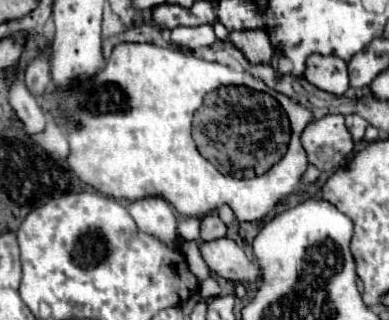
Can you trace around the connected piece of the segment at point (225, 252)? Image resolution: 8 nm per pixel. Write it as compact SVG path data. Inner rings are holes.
M217 239L201 243L201 253L209 269L219 277L241 283L261 281L261 269L257 267L257 263L247 259L245 251L233 239Z

